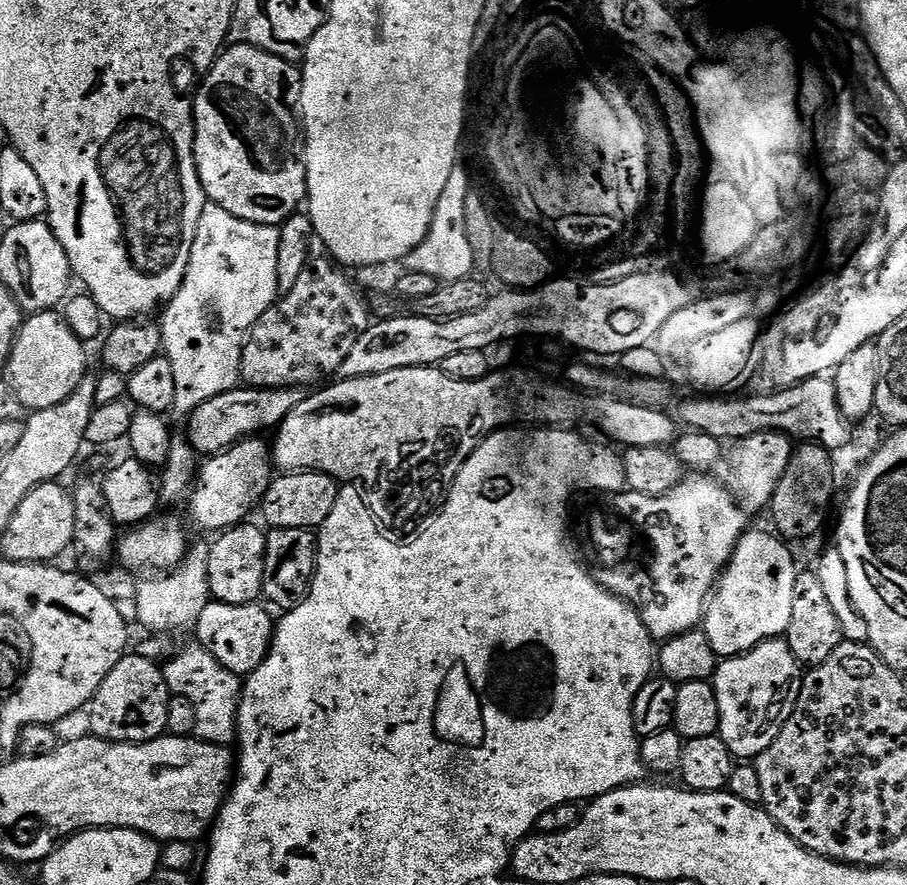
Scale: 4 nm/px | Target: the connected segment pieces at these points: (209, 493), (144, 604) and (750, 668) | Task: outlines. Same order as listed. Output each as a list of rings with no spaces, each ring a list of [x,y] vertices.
[[[249,438],[235,444],[233,448],[228,448],[224,452],[219,452],[216,456],[207,457],[199,465],[198,479],[195,481],[196,489],[192,492],[192,501],[188,504],[188,512],[192,515],[192,520],[200,528],[216,528],[215,530],[227,530],[236,527],[237,524],[249,519],[248,511],[255,509],[260,503],[260,499],[266,494],[268,485],[274,479],[274,468],[270,463],[270,448],[267,443],[263,444],[263,439]]]
[[[193,543],[184,555],[184,559],[175,568],[156,574],[153,580],[140,580],[136,586],[135,601],[138,606],[136,619],[139,627],[145,628],[148,634],[169,634],[180,632],[183,628],[195,629],[198,614],[213,603],[208,573],[209,545]]]
[[[784,638],[767,640],[750,651],[743,652],[741,656],[729,656],[717,663],[716,675],[710,683],[718,698],[718,734],[722,742],[726,742],[733,758],[740,762],[752,762],[772,745],[774,738],[778,738],[782,726],[786,726],[790,714],[794,714],[794,706],[800,697],[800,687],[804,678],[802,666],[794,658],[794,650],[790,650],[787,639]]]

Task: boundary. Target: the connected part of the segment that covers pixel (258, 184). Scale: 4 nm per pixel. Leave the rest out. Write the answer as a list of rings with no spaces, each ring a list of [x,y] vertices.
[[[232,44],[231,46],[225,47],[220,55],[217,56],[211,68],[203,73],[204,81],[201,82],[200,89],[197,90],[196,96],[193,95],[191,97],[192,125],[194,126],[192,149],[194,150],[194,158],[196,159],[198,178],[204,188],[204,195],[211,203],[222,206],[222,210],[234,214],[234,218],[242,218],[246,222],[279,226],[297,211],[296,204],[303,205],[305,203],[308,193],[304,165],[301,157],[298,155],[298,120],[294,115],[293,109],[291,112],[291,110],[284,105],[284,75],[287,74],[288,68],[290,68],[289,61],[278,58],[266,50],[255,48],[249,44]]]

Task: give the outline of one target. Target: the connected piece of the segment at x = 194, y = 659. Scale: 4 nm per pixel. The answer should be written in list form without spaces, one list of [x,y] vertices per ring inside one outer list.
[[[191,642],[184,649],[177,651],[172,659],[163,665],[166,686],[172,696],[185,696],[194,702],[194,714],[198,717],[198,726],[194,736],[197,740],[205,740],[211,744],[228,746],[236,739],[236,723],[238,722],[238,710],[240,709],[240,689],[242,687],[241,677],[234,675],[210,650],[206,650],[199,642]]]

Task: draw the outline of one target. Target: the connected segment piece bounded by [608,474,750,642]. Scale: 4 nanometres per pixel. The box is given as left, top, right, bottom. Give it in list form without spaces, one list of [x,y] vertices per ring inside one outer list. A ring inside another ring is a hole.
[[[688,475],[665,496],[642,496],[639,492],[628,490],[628,498],[624,500],[625,514],[632,516],[635,513],[640,524],[648,524],[648,536],[652,536],[652,544],[656,544],[656,568],[652,568],[652,576],[656,576],[656,580],[652,580],[652,588],[648,588],[648,592],[636,592],[636,584],[632,584],[632,580],[608,580],[613,593],[636,605],[636,613],[656,642],[670,640],[701,627],[704,609],[716,581],[730,562],[741,536],[750,528],[747,510],[715,480],[715,475]]]

